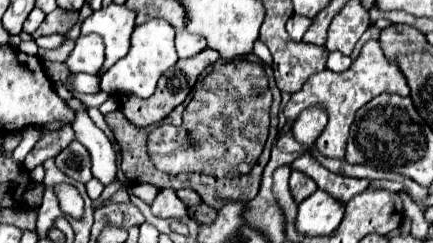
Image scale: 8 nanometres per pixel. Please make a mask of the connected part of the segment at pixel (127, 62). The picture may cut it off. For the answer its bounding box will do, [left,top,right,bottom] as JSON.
[100,20,178,98]

